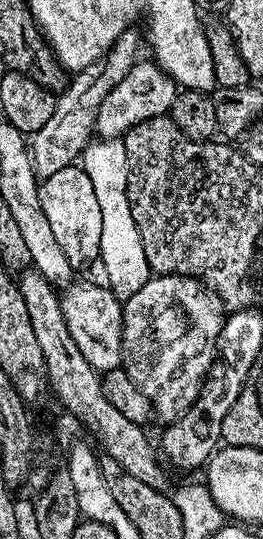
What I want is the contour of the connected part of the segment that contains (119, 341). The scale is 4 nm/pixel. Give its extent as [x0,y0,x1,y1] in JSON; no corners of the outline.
[59,279,124,373]

